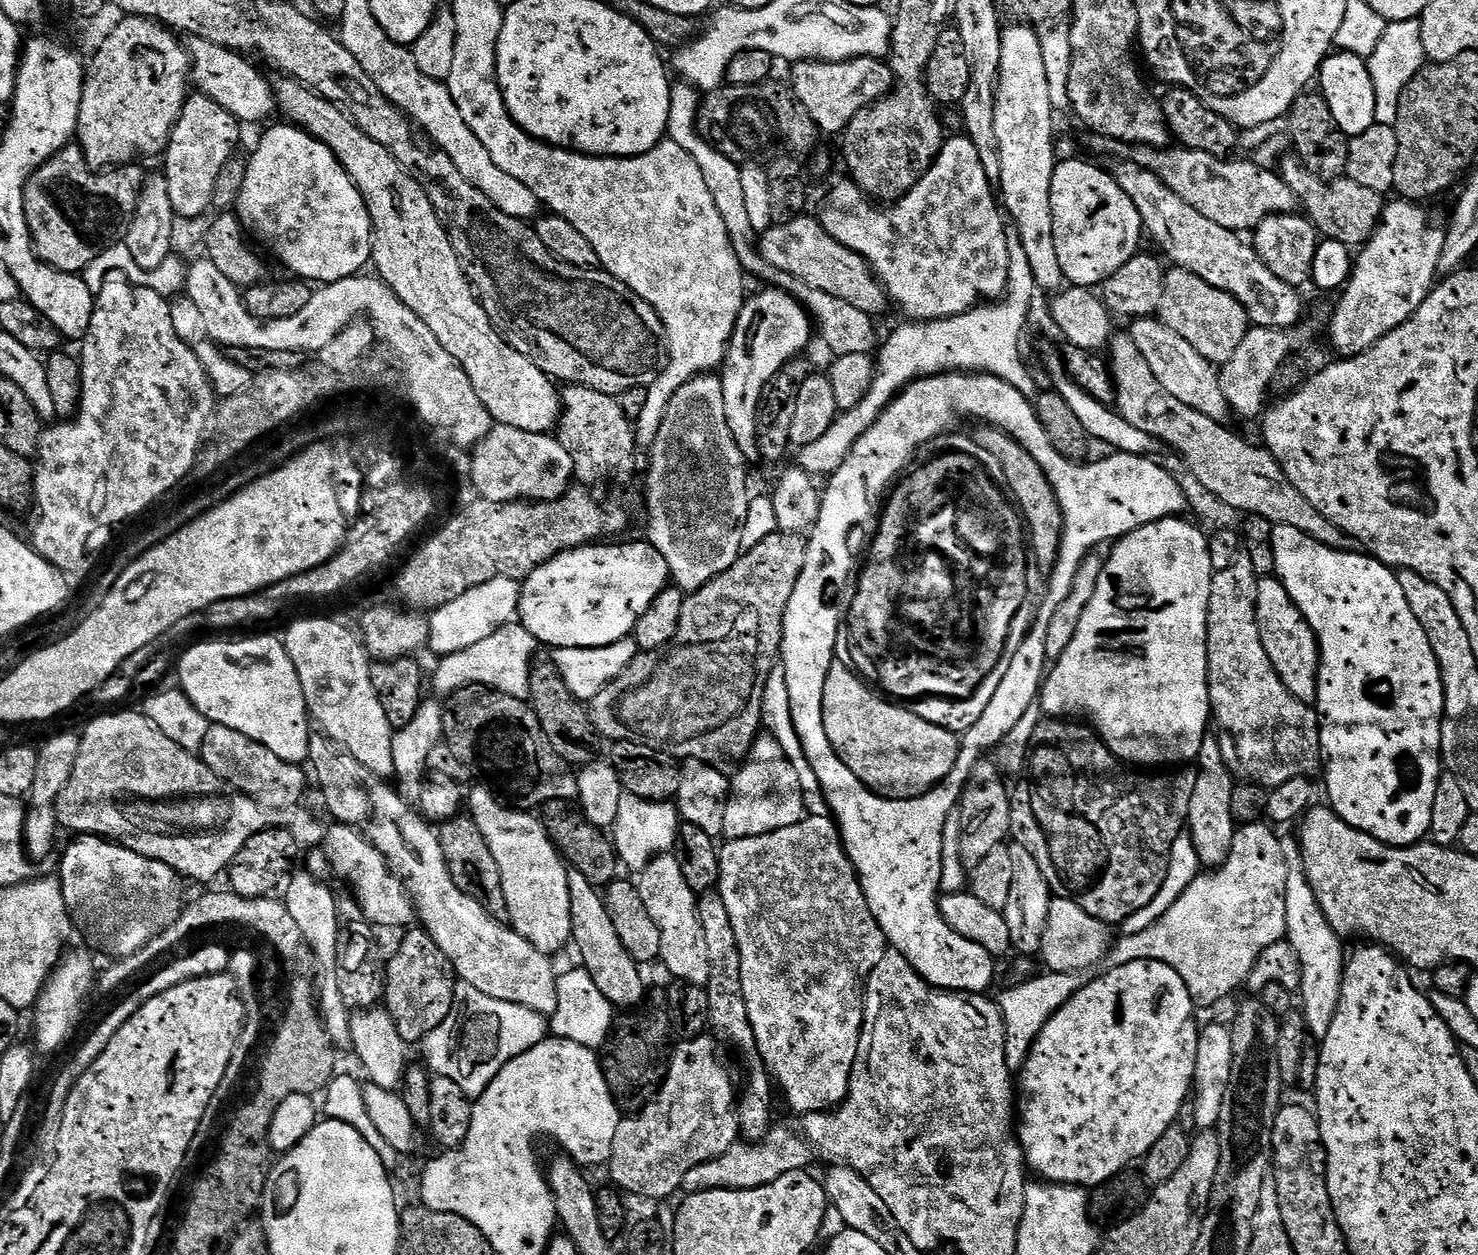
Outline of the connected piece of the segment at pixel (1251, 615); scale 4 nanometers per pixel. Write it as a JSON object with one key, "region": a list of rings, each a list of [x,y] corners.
{"region":[[[1241,554],[1226,570],[1213,575],[1208,607],[1208,693],[1214,734],[1233,777],[1271,790],[1290,778],[1312,778],[1321,771],[1320,718],[1313,705],[1294,698],[1278,678],[1262,646],[1257,602],[1258,577],[1248,556]]]}

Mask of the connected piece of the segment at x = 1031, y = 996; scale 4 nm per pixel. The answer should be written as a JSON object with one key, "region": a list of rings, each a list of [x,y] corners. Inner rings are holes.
{"region":[[[1045,971],[1043,974],[1035,976],[1030,982],[1008,986],[1008,989],[998,996],[1000,1012],[1004,1016],[1004,1053],[1008,1069],[1013,1074],[1019,1073],[1020,1069],[1024,1067],[1032,1044],[1046,1026],[1046,1022],[1050,1022],[1050,1018],[1055,1012],[1077,990],[1084,987],[1085,983],[1085,977],[1079,972]]]}

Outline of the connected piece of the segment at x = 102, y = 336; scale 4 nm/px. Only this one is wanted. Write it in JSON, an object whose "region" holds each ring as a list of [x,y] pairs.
{"region":[[[109,278],[104,281],[104,285],[100,288],[100,291],[95,293],[94,303],[92,305],[92,321],[88,327],[88,335],[83,341],[84,344],[84,356],[79,357],[80,369],[82,370],[82,398],[80,399],[80,410],[76,413],[74,419],[71,422],[56,422],[51,426],[45,427],[43,436],[40,437],[40,450],[38,453],[38,459],[34,464],[34,475],[32,477],[32,490],[34,493],[34,512],[40,515],[40,520],[36,520],[32,524],[32,536],[30,535],[30,543],[34,551],[42,558],[46,558],[46,562],[50,562],[60,572],[67,574],[69,577],[75,578],[80,576],[84,572],[84,559],[88,556],[88,547],[92,544],[92,524],[96,528],[112,528],[115,524],[120,524],[123,520],[132,520],[135,516],[140,516],[148,507],[151,506],[155,500],[160,500],[172,487],[175,486],[179,480],[187,481],[189,479],[189,472],[195,464],[196,456],[199,455],[202,449],[202,441],[200,439],[204,436],[204,427],[209,427],[210,421],[214,416],[214,393],[213,383],[209,380],[207,370],[204,368],[202,362],[199,361],[199,356],[196,353],[195,347],[191,343],[189,345],[182,337],[176,333],[176,320],[172,317],[172,308],[167,299],[163,296],[159,296],[152,288],[145,288],[143,286],[133,286],[127,279],[124,278]]]}

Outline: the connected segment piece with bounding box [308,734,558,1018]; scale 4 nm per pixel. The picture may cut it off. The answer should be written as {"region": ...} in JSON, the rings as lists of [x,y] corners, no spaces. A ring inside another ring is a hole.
{"region":[[[313,735],[308,760],[316,767],[316,776],[320,779],[321,790],[324,791],[324,804],[333,816],[331,819],[356,829],[379,849],[388,867],[407,885],[409,893],[414,897],[419,923],[424,931],[430,934],[430,938],[438,942],[442,954],[452,960],[457,977],[464,984],[474,986],[474,990],[490,994],[490,998],[521,1004],[546,1018],[551,1018],[558,1010],[558,972],[552,969],[552,964],[548,961],[551,959],[534,946],[530,946],[530,942],[526,942],[526,938],[519,936],[503,919],[490,915],[480,901],[456,885],[448,869],[446,854],[442,854],[439,831],[425,820],[385,777],[376,776],[366,766],[362,766],[362,762],[358,762],[358,758],[354,758],[347,748],[335,744],[327,736]]]}

